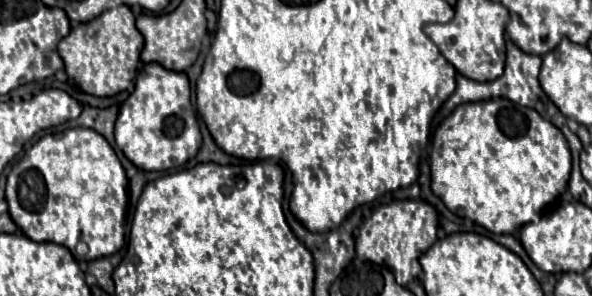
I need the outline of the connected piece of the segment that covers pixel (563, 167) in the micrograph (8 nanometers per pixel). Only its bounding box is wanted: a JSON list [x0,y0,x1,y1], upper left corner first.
[430,99,572,233]

